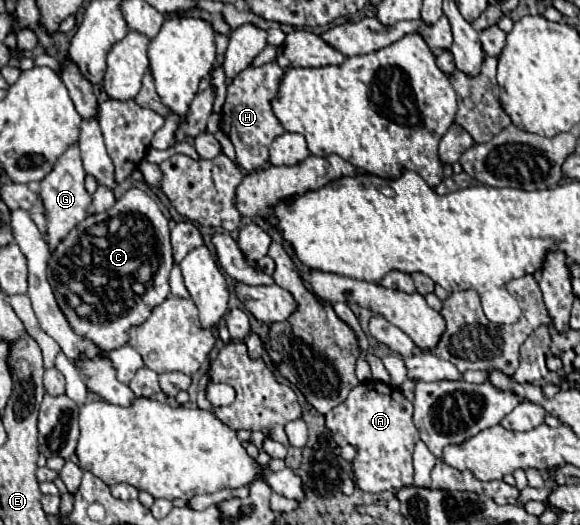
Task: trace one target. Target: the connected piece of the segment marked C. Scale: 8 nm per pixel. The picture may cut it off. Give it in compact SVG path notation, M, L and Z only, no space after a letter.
M132 187L114 203L112 209L100 215L90 215L70 231L70 235L56 247L48 261L48 281L54 289L60 309L70 321L70 327L78 335L92 339L102 351L112 351L126 345L128 329L148 319L152 307L170 295L168 277L172 265L174 261L166 217L144 191Z

